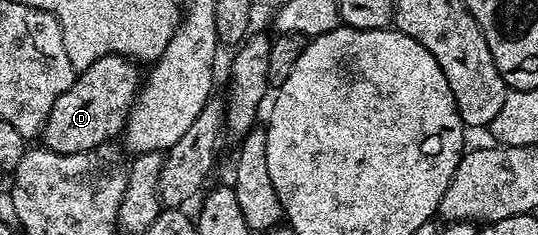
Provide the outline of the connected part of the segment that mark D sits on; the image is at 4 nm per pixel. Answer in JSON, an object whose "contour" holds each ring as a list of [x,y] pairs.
{"contour":[[[104,56],[74,79],[72,86],[51,106],[47,122],[41,128],[40,143],[59,154],[83,154],[100,149],[108,136],[122,131],[129,110],[139,91],[138,65],[124,56]]]}

